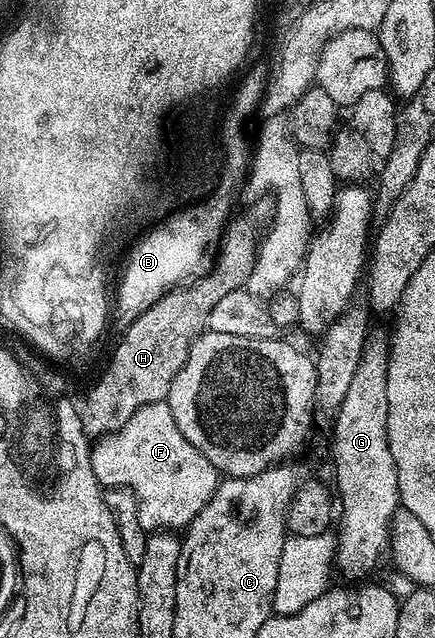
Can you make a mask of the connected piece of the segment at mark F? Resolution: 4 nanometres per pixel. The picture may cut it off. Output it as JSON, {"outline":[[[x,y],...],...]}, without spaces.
{"outline":[[[166,402],[141,406],[115,432],[98,437],[90,450],[91,469],[104,489],[110,490],[118,484],[131,488],[139,525],[145,530],[182,529],[206,507],[221,483],[220,473],[177,430],[177,422]]]}

